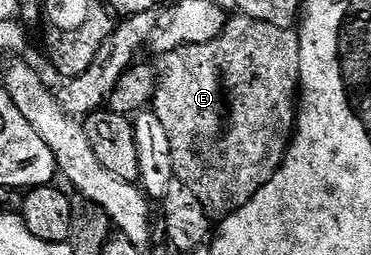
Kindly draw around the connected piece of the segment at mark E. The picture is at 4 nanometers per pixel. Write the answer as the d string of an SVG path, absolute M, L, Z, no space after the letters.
M245 16L239 17L238 30L227 29L226 33L216 36L216 40L208 40L208 44L192 44L181 46L161 55L157 59L158 83L154 92L152 109L156 116L160 116L160 124L164 124L164 132L168 132L168 140L172 140L172 168L174 177L182 182L198 199L200 204L209 212L211 219L227 218L232 212L244 208L268 180L282 166L286 152L290 149L296 129L296 103L300 98L300 40L298 30L294 28L276 28L276 24L264 24L264 20L254 20Z

